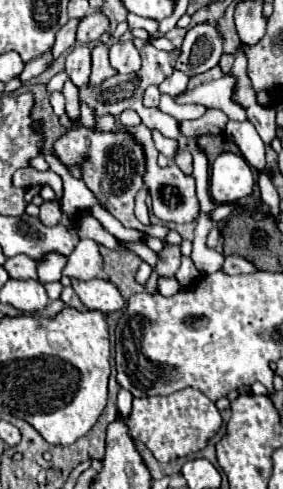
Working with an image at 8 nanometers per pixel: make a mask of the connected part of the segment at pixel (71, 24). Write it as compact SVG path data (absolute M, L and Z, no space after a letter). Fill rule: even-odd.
M69 19L61 29L59 29L59 33L57 33L57 37L55 37L55 45L53 45L53 49L51 49L51 53L53 53L53 61L65 51L65 49L69 49L69 47L73 47L75 45L75 29L77 29L77 19Z

